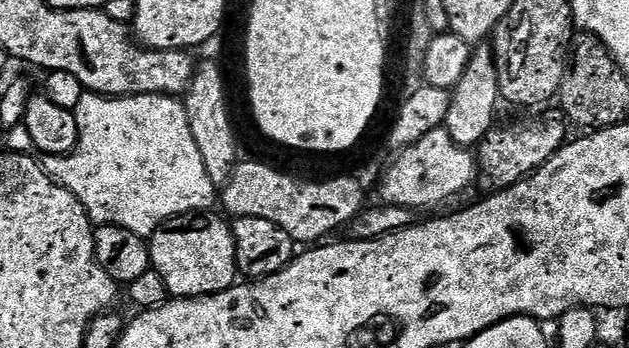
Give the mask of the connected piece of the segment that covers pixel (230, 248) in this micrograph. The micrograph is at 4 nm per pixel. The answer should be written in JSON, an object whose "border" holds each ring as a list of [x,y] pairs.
{"border":[[[213,214],[179,215],[162,223],[148,236],[152,270],[163,277],[163,285],[167,285],[170,296],[178,300],[197,301],[202,295],[220,295],[238,282],[233,228],[220,214]]]}

